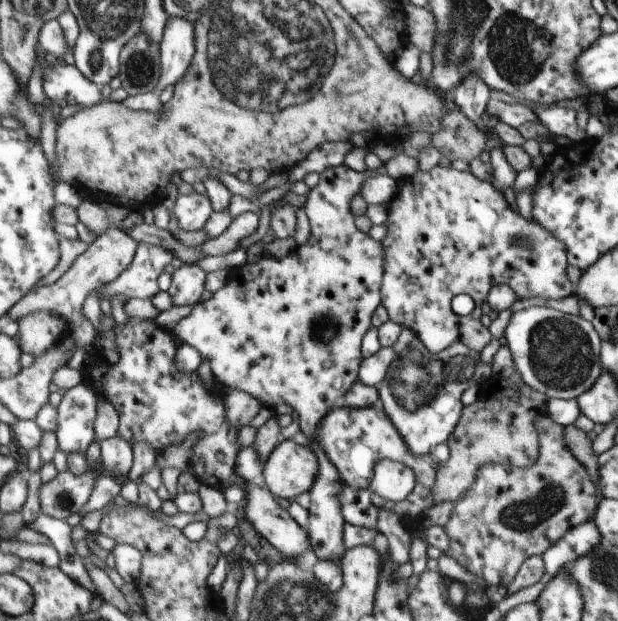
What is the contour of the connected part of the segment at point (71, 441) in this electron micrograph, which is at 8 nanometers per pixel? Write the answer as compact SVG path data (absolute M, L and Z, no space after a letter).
M86 383L66 390L59 404L59 427L56 435L60 451L66 455L87 453L94 441L96 397Z

